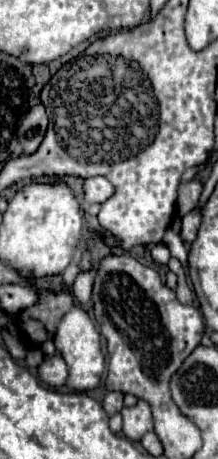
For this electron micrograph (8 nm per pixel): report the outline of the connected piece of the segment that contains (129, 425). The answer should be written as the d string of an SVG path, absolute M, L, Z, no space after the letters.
M138 402L136 406L130 406L130 408L124 406L120 414L124 418L124 434L134 442L138 442L146 432L154 430L152 408L148 402Z

